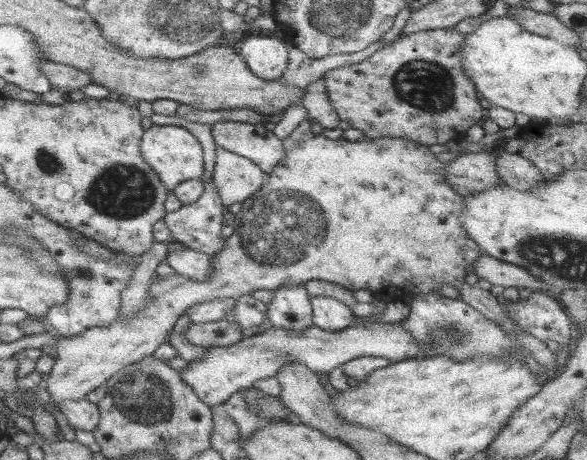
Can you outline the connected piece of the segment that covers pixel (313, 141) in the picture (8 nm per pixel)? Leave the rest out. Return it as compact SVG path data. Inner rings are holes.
M309 119L302 121L293 133L282 139L282 146L284 147L285 157L275 165L275 169L268 175L267 184L259 191L243 202L241 210L235 215L235 234L236 238L233 241L227 241L224 249L219 253L211 254L212 257L212 273L206 277L205 281L193 281L187 277L179 274L167 276L162 278L156 274L152 278L149 287L149 302L145 304L142 311L136 311L132 317L117 318L111 325L107 327L89 328L87 331L74 336L58 336L56 338L55 353L52 370L48 373L48 378L45 381L45 388L53 397L53 401L57 404L65 400L79 401L85 398L86 395L98 386L104 386L106 381L113 377L115 373L120 372L128 365L134 364L139 360L149 355L154 355L156 349L167 343L167 337L172 333L172 328L177 323L180 315L184 313L187 308L197 304L210 303L210 301L219 301L221 299L237 299L239 296L252 294L258 290L273 290L279 289L283 285L299 285L306 281L320 279L331 282L333 284L341 285L351 291L369 290L371 291L387 291L387 287L391 285L403 285L412 299L420 299L423 294L431 294L438 292L440 285L451 285L451 287L459 287L468 273L465 269L475 265L476 261L484 255L483 249L467 237L467 233L461 225L459 218L462 213L465 213L465 198L457 194L445 181L444 168L445 163L439 161L435 154L431 153L429 146L405 139L405 138L370 138L363 136L360 140L349 141L343 137L339 139L329 139L322 134L315 134L311 129Z

